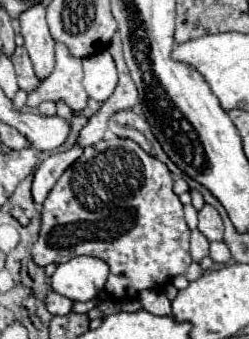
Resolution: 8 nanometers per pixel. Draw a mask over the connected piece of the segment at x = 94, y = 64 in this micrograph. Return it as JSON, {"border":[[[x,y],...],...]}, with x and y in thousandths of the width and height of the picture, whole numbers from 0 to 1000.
{"border":[[[414,145],[365,168],[341,168],[333,204],[341,204],[333,257],[357,280],[357,292],[406,298],[406,304],[430,298],[470,251],[470,204],[462,204],[462,180],[454,180],[446,156],[430,156],[430,145]]]}

